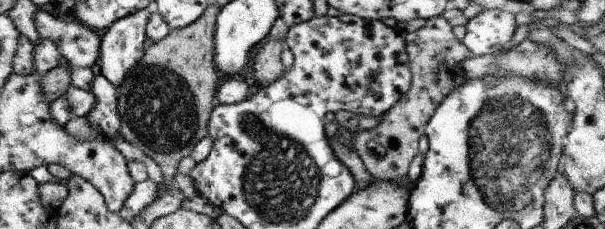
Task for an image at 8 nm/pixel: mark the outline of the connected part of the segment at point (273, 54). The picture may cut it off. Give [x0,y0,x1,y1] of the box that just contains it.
[253,40,286,85]

